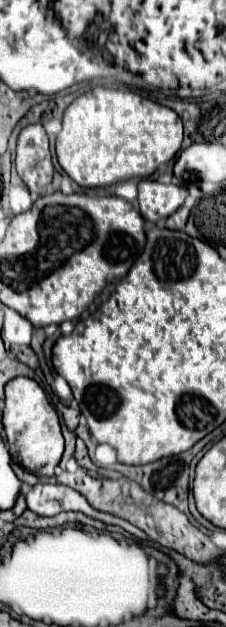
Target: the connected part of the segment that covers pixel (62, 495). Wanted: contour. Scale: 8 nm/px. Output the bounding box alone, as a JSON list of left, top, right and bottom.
[27,483,143,533]

